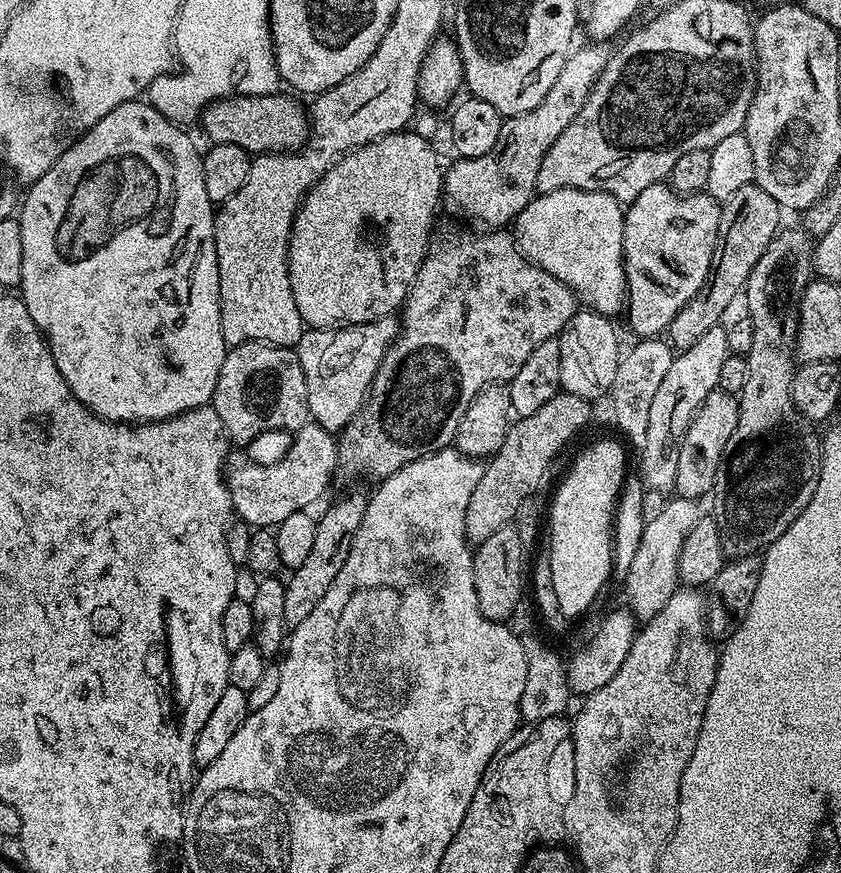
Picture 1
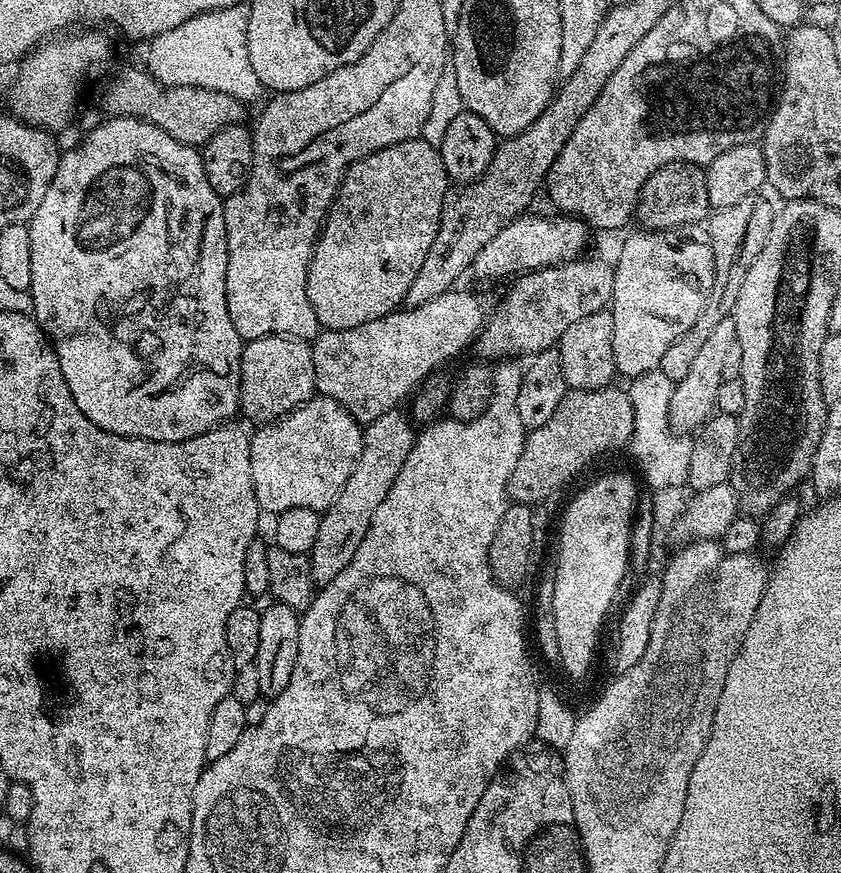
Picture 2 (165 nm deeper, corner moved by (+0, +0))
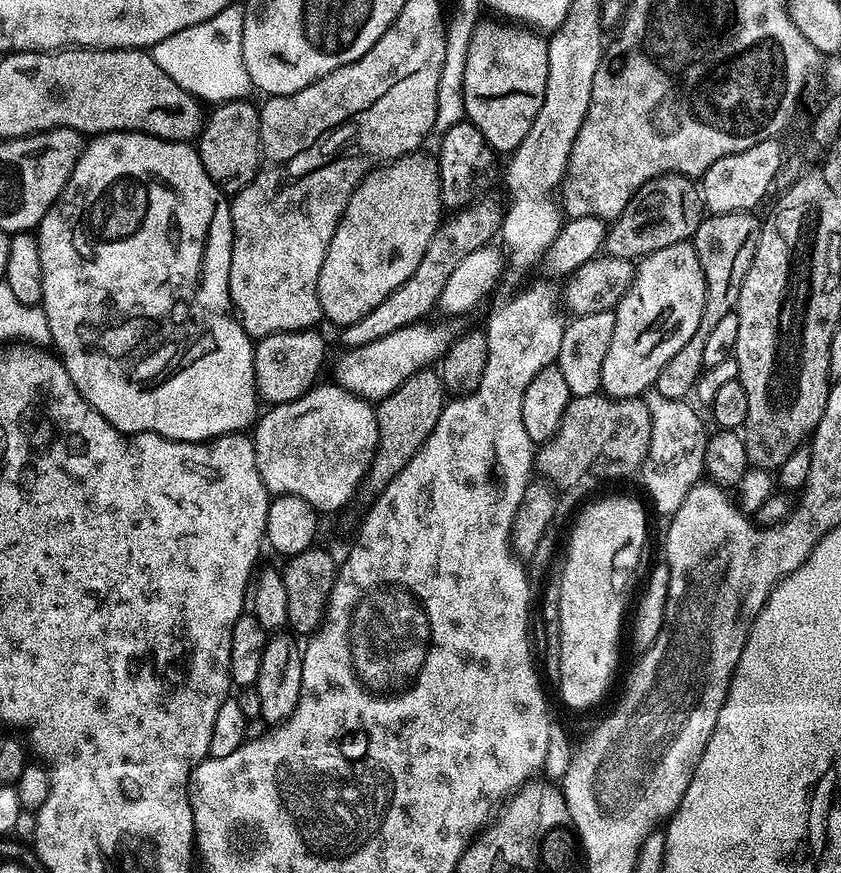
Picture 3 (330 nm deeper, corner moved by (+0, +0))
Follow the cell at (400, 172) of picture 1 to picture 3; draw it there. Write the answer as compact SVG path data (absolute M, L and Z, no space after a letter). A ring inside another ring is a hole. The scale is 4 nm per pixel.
M417 150L372 169L354 190L334 230L334 238L330 238L330 246L318 274L318 302L323 319L335 326L353 324L358 322L358 318L366 318L378 302L394 294L394 290L398 290L414 270L418 270L418 262L422 262L422 254L426 254L430 238L434 238L442 223L440 212L440 161L435 155L427 156L424 150Z

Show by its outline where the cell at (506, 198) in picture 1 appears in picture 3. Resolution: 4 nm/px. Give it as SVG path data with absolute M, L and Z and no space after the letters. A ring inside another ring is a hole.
M477 202L468 208L453 211L452 216L443 221L436 229L434 238L430 238L430 246L426 246L426 254L422 254L422 262L418 262L418 270L394 290L366 318L358 318L358 322L345 324L339 329L340 340L348 350L366 346L368 342L378 342L380 338L386 338L386 334L394 334L394 330L402 330L408 324L423 321L431 308L435 309L440 302L442 286L446 286L450 279L450 273L474 250L489 247L497 239L502 219L501 205L484 204L488 202Z

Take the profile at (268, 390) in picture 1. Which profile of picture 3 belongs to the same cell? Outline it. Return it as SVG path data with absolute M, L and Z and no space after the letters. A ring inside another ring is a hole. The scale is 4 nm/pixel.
M320 330L275 332L259 337L254 344L254 374L259 399L268 400L269 405L297 400L321 379L320 367L323 364L324 336Z

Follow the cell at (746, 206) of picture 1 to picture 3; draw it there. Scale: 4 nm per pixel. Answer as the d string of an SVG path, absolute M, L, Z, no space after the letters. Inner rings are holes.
M731 212L730 214L708 214L699 221L695 235L690 242L696 248L698 262L702 266L702 274L705 282L705 302L702 310L702 322L698 322L698 330L694 330L694 338L662 366L662 374L658 374L654 390L662 394L663 398L683 401L693 395L696 383L702 377L706 368L704 355L706 354L706 342L714 331L714 326L726 314L734 311L739 300L739 290L742 289L743 279L750 269L751 260L754 258L758 222L753 219L752 212Z

